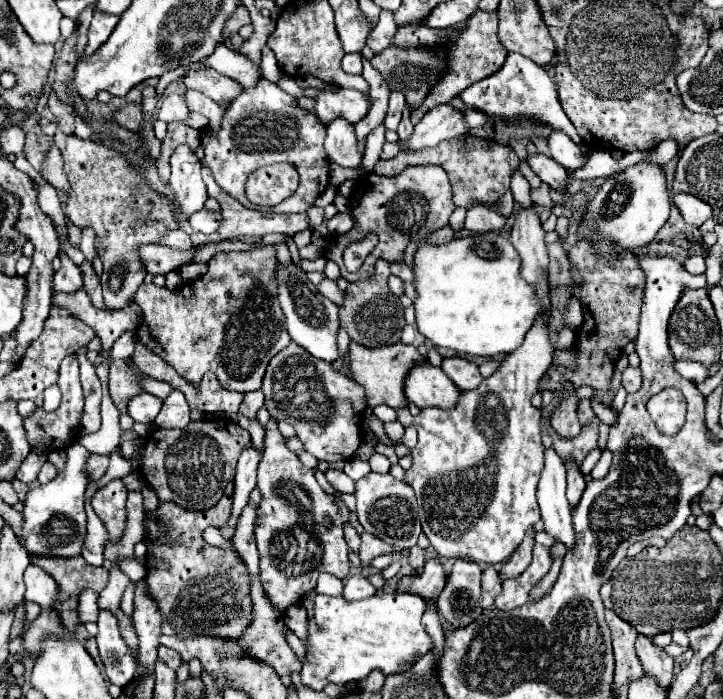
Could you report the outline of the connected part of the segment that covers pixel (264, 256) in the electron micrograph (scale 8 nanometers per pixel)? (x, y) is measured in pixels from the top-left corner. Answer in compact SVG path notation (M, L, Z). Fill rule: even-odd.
M266 245L264 249L248 253L218 253L208 263L208 271L202 279L184 283L174 291L156 287L154 283L142 283L132 297L132 303L136 303L142 311L142 321L136 330L137 340L152 353L162 357L196 389L208 371L212 371L220 385L228 391L248 393L260 389L268 361L292 341L284 327L284 313L280 311L280 303L276 303L276 261L276 247Z

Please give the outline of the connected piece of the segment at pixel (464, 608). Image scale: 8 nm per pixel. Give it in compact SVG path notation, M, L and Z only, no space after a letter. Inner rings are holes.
M456 559L444 591L438 597L438 613L452 629L466 627L480 613L482 567L468 559Z

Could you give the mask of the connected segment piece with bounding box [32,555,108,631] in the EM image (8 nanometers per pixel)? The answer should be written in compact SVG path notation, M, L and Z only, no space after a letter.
M84 557L76 559L32 559L34 565L42 567L58 585L58 597L54 611L62 625L74 631L80 625L78 619L78 597L84 589L102 591L108 583L108 571L104 567L92 567Z

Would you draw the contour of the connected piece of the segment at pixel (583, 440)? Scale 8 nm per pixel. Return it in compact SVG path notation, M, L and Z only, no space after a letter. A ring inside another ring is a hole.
M596 417L592 423L584 425L584 427L582 427L582 433L580 433L578 437L574 437L574 439L562 439L562 437L558 437L558 435L554 433L551 424L549 424L546 431L550 431L550 435L552 435L552 439L554 439L554 451L560 455L560 459L564 459L564 465L572 459L572 461L576 463L576 467L580 467L582 461L584 461L584 457L586 457L592 449L596 449L598 423L600 423L600 421L598 421L598 417Z

